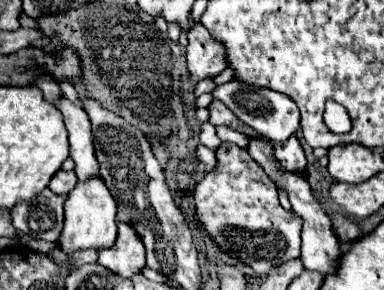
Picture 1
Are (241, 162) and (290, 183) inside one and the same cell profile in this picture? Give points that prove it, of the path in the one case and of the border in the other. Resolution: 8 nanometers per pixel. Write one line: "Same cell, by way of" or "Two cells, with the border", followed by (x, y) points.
Two cells, with the border (247, 149), (248, 154), (250, 154), (250, 156), (264, 169), (264, 172), (272, 179), (272, 182), (276, 183), (276, 186), (279, 189)

